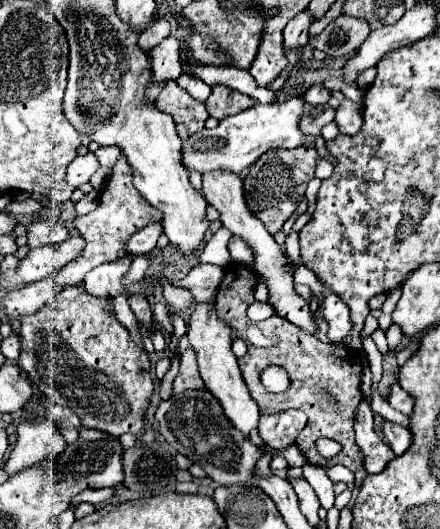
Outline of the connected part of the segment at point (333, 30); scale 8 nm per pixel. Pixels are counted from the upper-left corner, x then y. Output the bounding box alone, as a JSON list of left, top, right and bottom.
[309,16,369,56]

